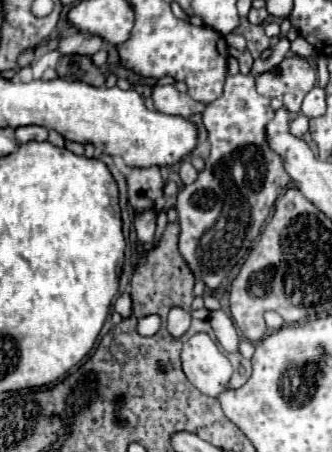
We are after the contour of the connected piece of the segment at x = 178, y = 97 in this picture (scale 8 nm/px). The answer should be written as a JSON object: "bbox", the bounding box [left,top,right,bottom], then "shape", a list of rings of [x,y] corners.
{"bbox":[151,84,206,118],"shape":[[[157,84],[151,90],[151,98],[153,98],[155,110],[159,110],[163,114],[183,116],[183,118],[191,118],[193,114],[203,112],[206,108],[205,104],[193,100],[189,94],[175,90],[175,86],[159,86]]]}

